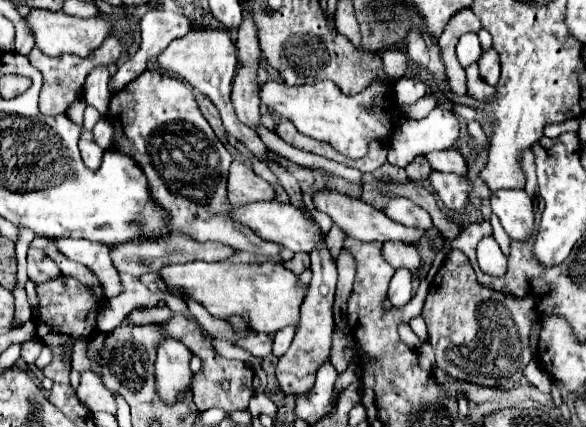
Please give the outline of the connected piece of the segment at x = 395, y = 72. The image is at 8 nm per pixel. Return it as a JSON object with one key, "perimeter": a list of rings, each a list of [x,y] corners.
{"perimeter":[[[384,50],[384,52],[380,52],[380,56],[384,60],[384,70],[386,70],[386,74],[390,78],[398,80],[398,78],[402,78],[406,74],[408,58],[406,58],[404,52],[400,52],[400,50]]]}

